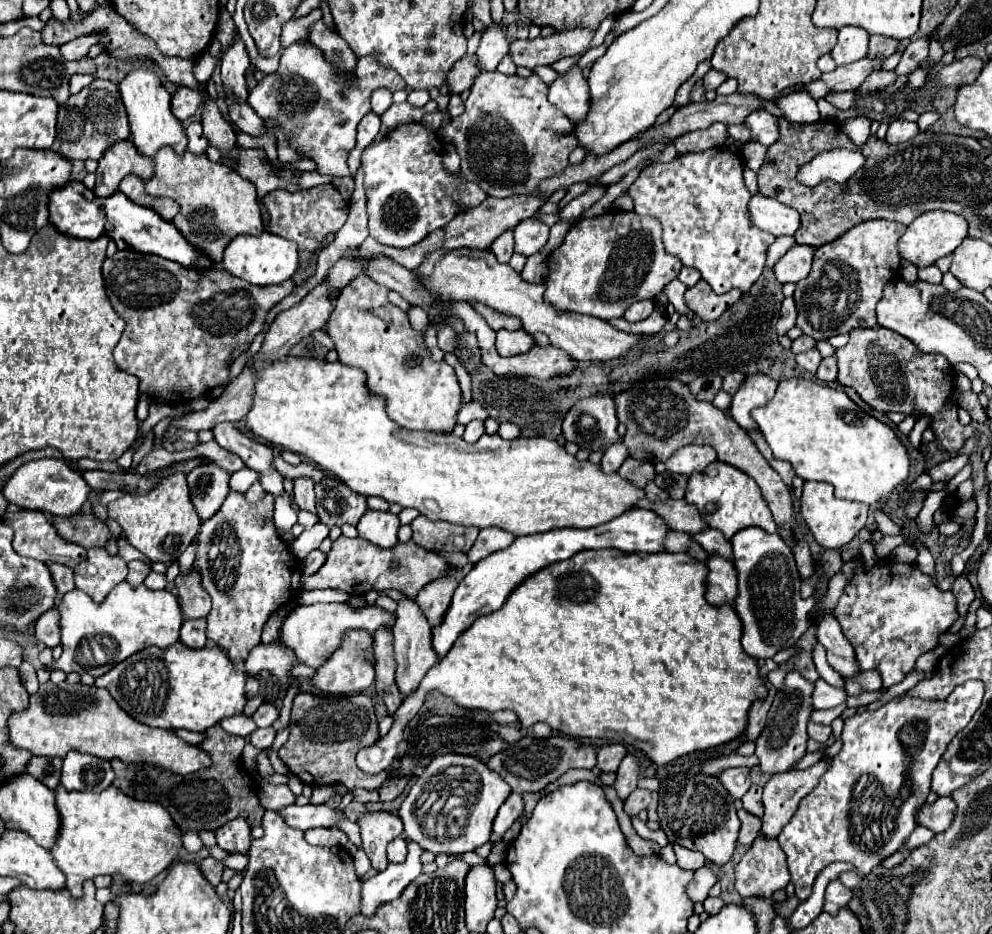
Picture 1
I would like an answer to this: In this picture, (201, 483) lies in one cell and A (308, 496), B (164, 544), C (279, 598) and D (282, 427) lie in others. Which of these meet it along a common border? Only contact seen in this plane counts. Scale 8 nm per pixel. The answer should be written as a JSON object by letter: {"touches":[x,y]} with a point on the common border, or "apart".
{"A":"apart","B":{"touches":[190,499]},"C":{"touches":[218,509]},"D":"apart"}

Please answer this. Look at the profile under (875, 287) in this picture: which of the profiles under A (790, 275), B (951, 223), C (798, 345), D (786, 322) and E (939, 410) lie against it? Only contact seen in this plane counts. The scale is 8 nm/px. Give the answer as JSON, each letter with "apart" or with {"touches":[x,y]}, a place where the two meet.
{"A":{"touches":[810,267]},"B":{"touches":[898,241]},"C":{"touches":[809,336]},"D":{"touches":[796,310]},"E":{"touches":[862,327]}}

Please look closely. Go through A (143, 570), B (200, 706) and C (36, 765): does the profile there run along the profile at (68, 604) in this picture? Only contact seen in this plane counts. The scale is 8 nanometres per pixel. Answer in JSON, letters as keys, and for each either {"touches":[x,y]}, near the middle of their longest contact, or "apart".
{"A":{"touches":[132,585]},"B":{"touches":[138,651]},"C":"apart"}

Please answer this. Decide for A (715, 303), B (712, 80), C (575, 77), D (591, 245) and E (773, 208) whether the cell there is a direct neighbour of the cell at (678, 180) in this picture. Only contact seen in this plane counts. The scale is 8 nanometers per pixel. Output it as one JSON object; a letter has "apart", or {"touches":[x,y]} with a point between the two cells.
{"A":{"touches":[717,292]},"B":"apart","C":"apart","D":{"touches":[661,235]},"E":{"touches":[754,224]}}

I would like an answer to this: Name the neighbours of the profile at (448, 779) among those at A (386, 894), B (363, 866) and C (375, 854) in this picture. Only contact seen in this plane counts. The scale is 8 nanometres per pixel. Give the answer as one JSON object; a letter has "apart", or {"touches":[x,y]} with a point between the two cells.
{"A":{"touches":[416,842]},"B":"apart","C":{"touches":[401,820]}}

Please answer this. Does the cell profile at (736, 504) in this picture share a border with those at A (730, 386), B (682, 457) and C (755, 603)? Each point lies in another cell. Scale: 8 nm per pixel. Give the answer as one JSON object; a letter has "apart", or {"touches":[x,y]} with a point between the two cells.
{"A":"apart","B":{"touches":[703,470]},"C":{"touches":[754,526]}}

